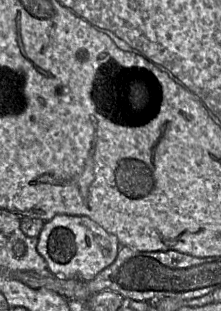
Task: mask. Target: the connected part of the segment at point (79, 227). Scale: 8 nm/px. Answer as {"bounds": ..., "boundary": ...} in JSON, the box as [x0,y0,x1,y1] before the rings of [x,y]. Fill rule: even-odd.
{"bounds":[37,214,121,280],"boundary":[[[58,214],[45,222],[37,243],[37,251],[47,263],[47,269],[64,279],[92,280],[99,272],[111,265],[121,245],[118,238],[108,233],[87,216]]]}

